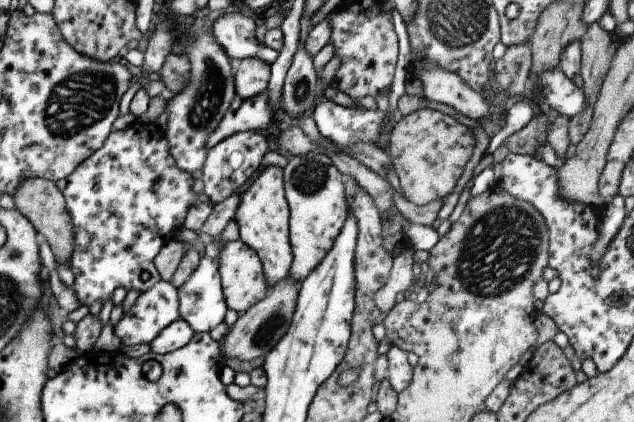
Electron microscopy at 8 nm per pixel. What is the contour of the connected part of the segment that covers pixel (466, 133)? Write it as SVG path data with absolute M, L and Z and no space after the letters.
M422 108L396 118L389 135L387 154L399 179L402 197L416 205L444 199L472 155L472 130L440 111Z

